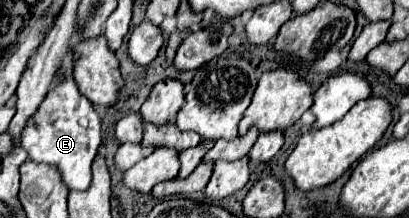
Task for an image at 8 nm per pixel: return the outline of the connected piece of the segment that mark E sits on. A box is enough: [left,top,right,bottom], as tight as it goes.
[19,75,101,191]

